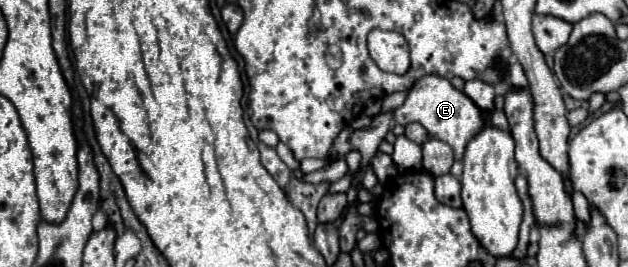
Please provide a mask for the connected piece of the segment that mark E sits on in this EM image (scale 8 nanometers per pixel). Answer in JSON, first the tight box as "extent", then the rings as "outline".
{"extent":[393,75,509,161],"outline":[[[425,75],[421,79],[417,79],[411,87],[411,93],[407,93],[405,103],[393,111],[393,119],[399,125],[409,125],[409,123],[421,123],[425,127],[425,131],[429,133],[429,137],[445,141],[447,145],[453,147],[455,151],[455,159],[461,161],[467,143],[485,127],[485,125],[493,125],[499,129],[509,131],[509,123],[507,117],[501,109],[493,109],[491,115],[483,113],[463,91],[455,89],[451,85],[451,81],[439,77],[439,75]]]}

